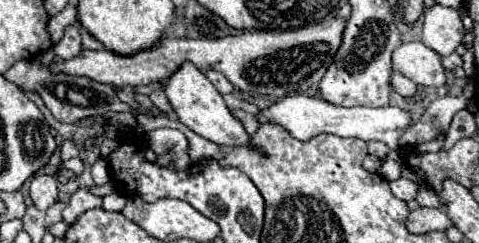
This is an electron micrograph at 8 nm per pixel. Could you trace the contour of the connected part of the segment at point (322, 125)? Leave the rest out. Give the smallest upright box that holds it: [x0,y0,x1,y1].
[256,94,410,182]

